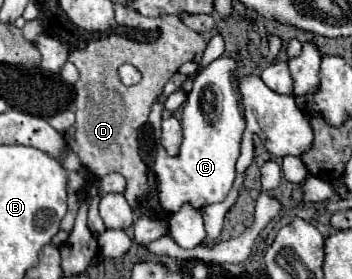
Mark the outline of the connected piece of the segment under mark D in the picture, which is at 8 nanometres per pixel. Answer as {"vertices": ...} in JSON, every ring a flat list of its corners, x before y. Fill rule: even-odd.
{"vertices":[[178,16,140,18,148,28,158,28,160,38,152,42,136,42,124,36,110,34,90,42,84,50,70,52,68,60,78,68,80,80,76,82,76,124,64,132,68,146,76,152,82,166,94,172,98,178,120,172,126,178,126,200,136,208,138,198,150,190,148,168,138,154,138,134,148,122,152,104,162,94,164,84,184,62,202,54,206,40,202,34,190,30],[134,64,142,72,142,80,136,86,122,86,118,78,118,66]]}

